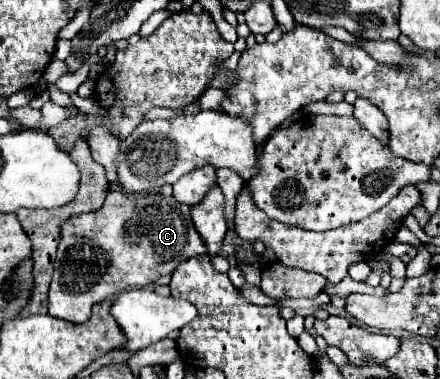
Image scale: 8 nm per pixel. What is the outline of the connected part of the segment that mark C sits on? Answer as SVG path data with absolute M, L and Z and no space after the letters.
M108 191L100 211L72 217L62 225L60 235L48 313L70 323L86 323L94 303L124 289L156 283L182 261L206 253L206 243L192 223L190 207L160 195L130 199L120 191Z

